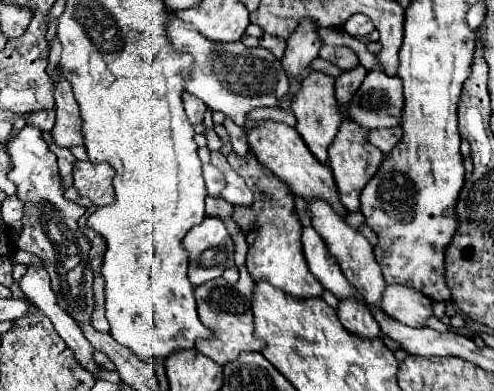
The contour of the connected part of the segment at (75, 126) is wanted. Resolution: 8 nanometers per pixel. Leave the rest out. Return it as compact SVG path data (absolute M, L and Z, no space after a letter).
M66 77L56 81L54 97L56 97L56 125L52 129L54 143L66 149L84 145L80 109L72 95L72 85L66 81Z

